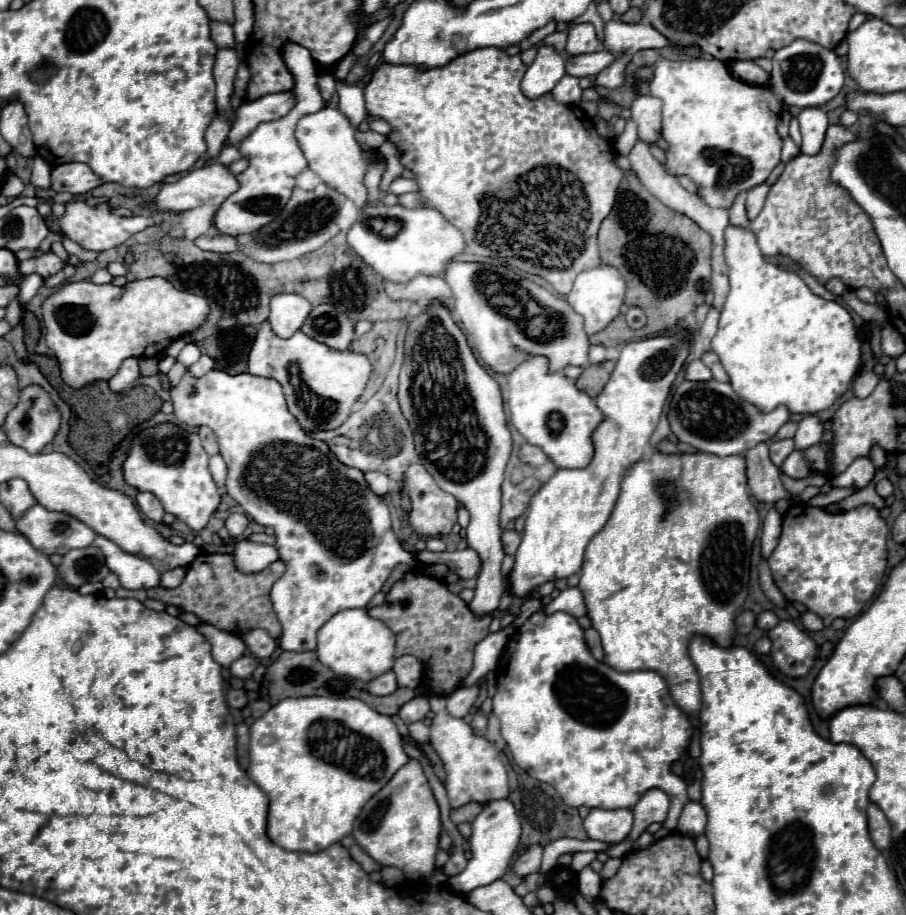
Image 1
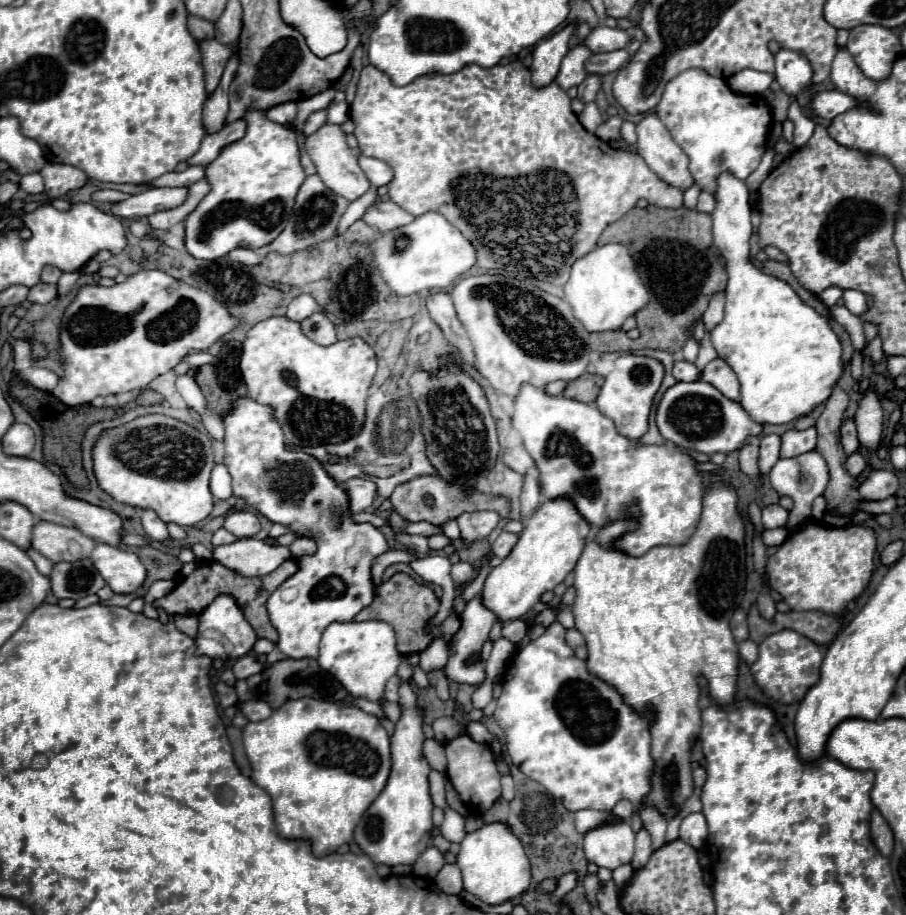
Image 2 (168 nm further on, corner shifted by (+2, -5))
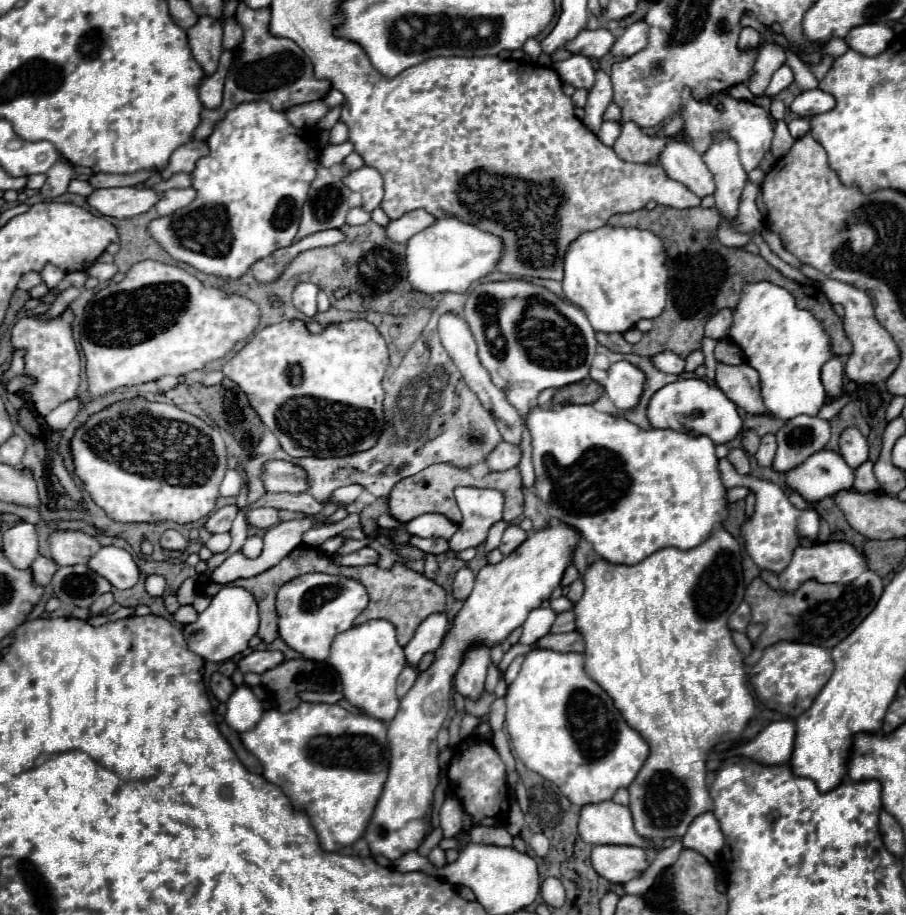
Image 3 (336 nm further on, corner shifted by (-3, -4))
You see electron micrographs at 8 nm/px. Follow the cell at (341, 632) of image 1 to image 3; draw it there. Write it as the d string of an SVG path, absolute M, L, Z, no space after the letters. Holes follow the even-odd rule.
M369 620L337 634L331 644L329 664L339 672L343 696L353 706L363 708L365 714L379 718L387 724L395 718L399 708L399 700L395 696L395 682L401 670L407 666L407 658L397 642L397 632L391 622Z

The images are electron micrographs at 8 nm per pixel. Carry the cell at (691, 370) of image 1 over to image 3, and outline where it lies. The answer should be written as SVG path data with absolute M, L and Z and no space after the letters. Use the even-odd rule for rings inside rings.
M669 350L653 356L653 362L655 362L655 366L659 366L659 370L669 372L669 374L683 374L683 370L685 370L685 360Z

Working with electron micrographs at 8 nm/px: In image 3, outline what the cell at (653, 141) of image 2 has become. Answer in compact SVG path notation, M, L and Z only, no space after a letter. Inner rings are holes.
M669 140L659 154L659 164L669 178L685 184L699 198L713 194L713 174L707 170L699 152L679 140Z

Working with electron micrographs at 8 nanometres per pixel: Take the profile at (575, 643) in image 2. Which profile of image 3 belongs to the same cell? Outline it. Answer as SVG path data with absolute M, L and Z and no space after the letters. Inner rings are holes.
M577 630L565 634L547 634L537 642L539 648L551 648L557 652L583 652L585 644Z

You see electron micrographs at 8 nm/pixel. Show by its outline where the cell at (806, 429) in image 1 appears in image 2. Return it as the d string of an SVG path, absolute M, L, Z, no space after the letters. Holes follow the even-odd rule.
M808 427L804 431L788 429L780 439L782 439L780 457L796 457L816 447L816 427Z

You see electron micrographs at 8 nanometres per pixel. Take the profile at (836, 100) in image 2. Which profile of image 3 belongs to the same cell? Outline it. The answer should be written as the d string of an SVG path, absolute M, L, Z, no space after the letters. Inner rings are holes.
M819 88L815 90L807 90L803 94L799 94L793 104L791 104L791 110L797 112L799 116L803 118L811 118L811 116L817 116L817 114L825 114L825 112L831 112L835 108L835 98Z

